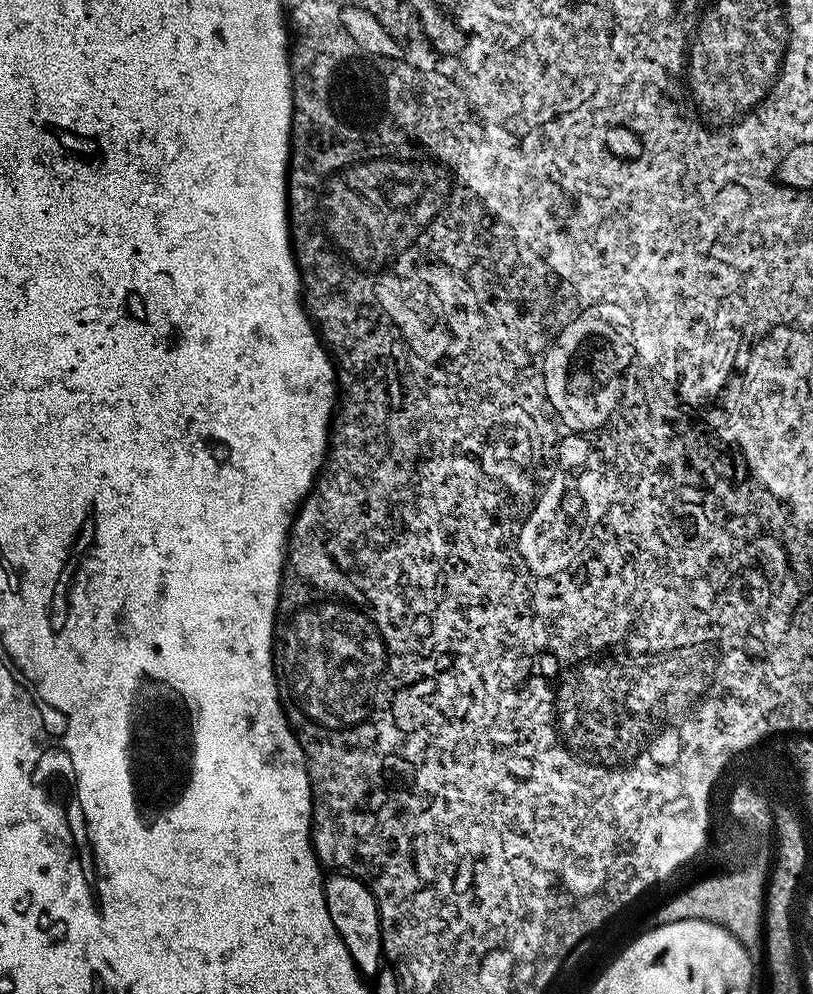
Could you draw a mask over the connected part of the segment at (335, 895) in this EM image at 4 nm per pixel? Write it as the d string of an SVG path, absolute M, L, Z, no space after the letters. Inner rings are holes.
M332 874L324 881L324 897L330 922L334 922L334 930L338 930L342 942L346 942L346 950L350 950L350 958L354 958L361 976L375 977L382 967L384 944L380 941L380 911L372 891L357 876Z

